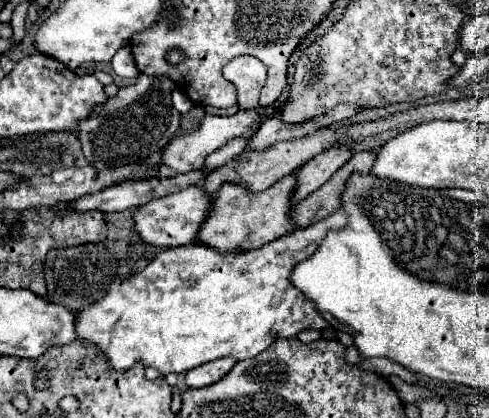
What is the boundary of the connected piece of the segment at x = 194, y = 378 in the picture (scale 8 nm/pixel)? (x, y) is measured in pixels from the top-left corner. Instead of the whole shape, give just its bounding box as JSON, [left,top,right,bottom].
[185,358,237,388]

